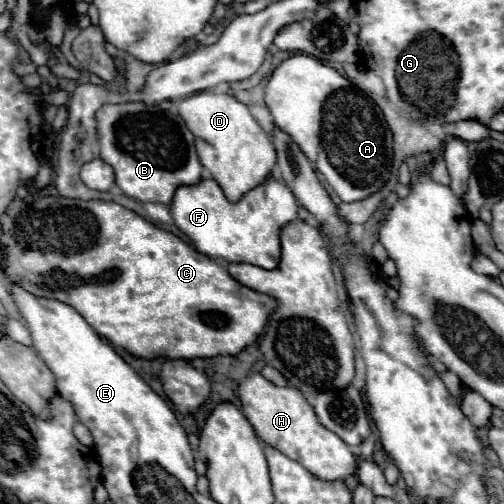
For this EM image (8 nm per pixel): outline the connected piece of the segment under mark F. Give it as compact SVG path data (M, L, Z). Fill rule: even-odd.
M270 175L264 183L256 185L248 193L242 195L240 201L232 203L224 197L220 191L220 185L212 177L204 177L194 185L180 185L172 197L170 203L170 215L176 223L176 227L190 239L190 243L196 247L196 251L212 257L212 259L226 259L228 263L252 263L260 265L264 269L274 269L280 261L280 229L296 219L298 201L290 187L282 183L278 177Z

